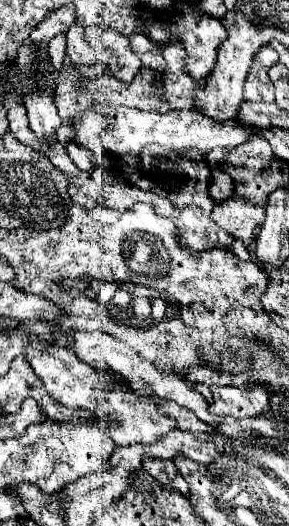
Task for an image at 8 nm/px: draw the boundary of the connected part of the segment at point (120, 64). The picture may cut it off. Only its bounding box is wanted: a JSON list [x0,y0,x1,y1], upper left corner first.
[83,25,141,83]

